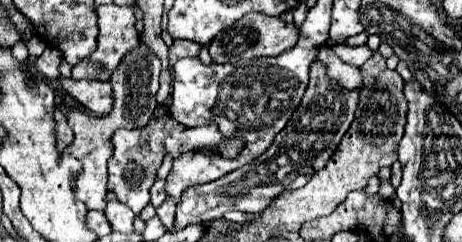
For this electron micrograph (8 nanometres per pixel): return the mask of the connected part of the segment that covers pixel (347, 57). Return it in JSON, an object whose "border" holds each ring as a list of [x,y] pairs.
{"border":[[[324,43],[324,45],[320,45],[320,47],[316,47],[316,53],[322,49],[322,47],[328,47],[328,49],[332,49],[344,63],[350,63],[350,65],[354,65],[354,67],[360,67],[366,59],[370,59],[370,55],[372,55],[372,51],[366,47],[366,45],[360,45],[360,47],[348,47],[348,45],[328,45],[328,43]]]}

